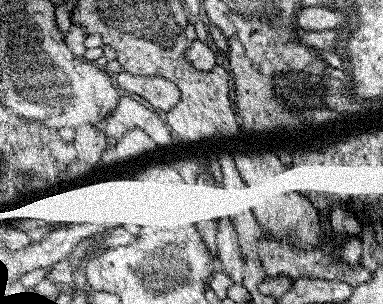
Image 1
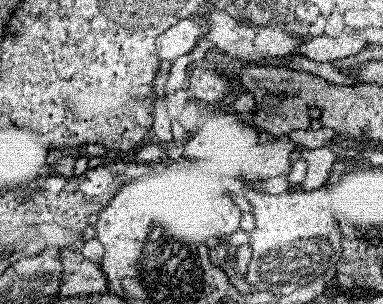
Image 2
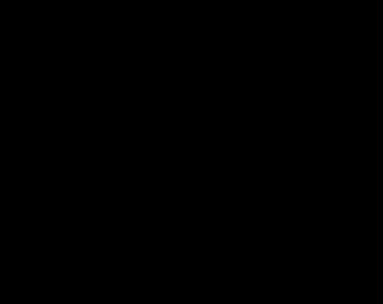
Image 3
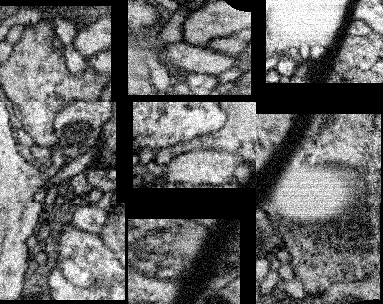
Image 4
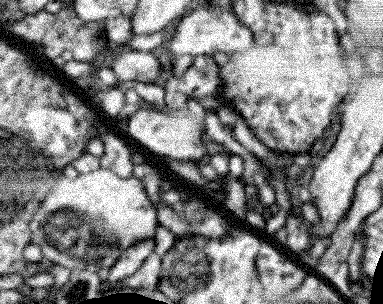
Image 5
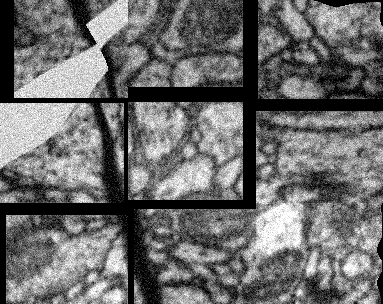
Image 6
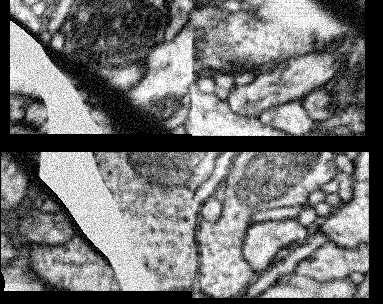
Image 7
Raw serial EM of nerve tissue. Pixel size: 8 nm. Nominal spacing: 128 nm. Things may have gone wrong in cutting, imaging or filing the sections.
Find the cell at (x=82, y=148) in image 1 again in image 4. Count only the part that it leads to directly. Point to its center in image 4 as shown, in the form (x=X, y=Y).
(x=208, y=167)

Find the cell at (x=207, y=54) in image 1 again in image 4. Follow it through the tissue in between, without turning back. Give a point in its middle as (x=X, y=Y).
(x=133, y=13)

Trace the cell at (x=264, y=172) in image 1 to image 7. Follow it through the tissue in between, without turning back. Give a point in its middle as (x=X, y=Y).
(x=292, y=79)

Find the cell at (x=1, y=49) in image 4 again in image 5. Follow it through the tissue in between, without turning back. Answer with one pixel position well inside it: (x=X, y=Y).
(x=353, y=61)

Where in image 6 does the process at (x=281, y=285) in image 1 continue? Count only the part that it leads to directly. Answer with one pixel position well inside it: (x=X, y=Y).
(x=112, y=297)

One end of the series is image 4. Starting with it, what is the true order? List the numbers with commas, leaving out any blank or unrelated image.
4, 5, 2, 6, 7, 1

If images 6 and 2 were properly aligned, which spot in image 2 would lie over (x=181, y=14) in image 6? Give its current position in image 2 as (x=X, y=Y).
(x=242, y=0)

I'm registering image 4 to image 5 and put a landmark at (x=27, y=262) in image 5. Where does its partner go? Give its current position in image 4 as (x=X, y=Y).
(x=294, y=276)

